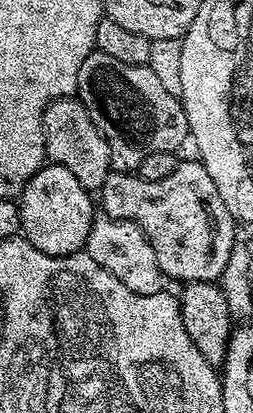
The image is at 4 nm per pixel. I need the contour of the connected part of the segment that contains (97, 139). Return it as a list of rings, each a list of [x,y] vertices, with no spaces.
[[[57,98],[44,111],[44,151],[51,163],[66,166],[66,170],[89,190],[100,189],[113,171],[110,146],[98,126],[94,126],[94,118],[86,114],[86,106],[82,106],[79,98]]]

